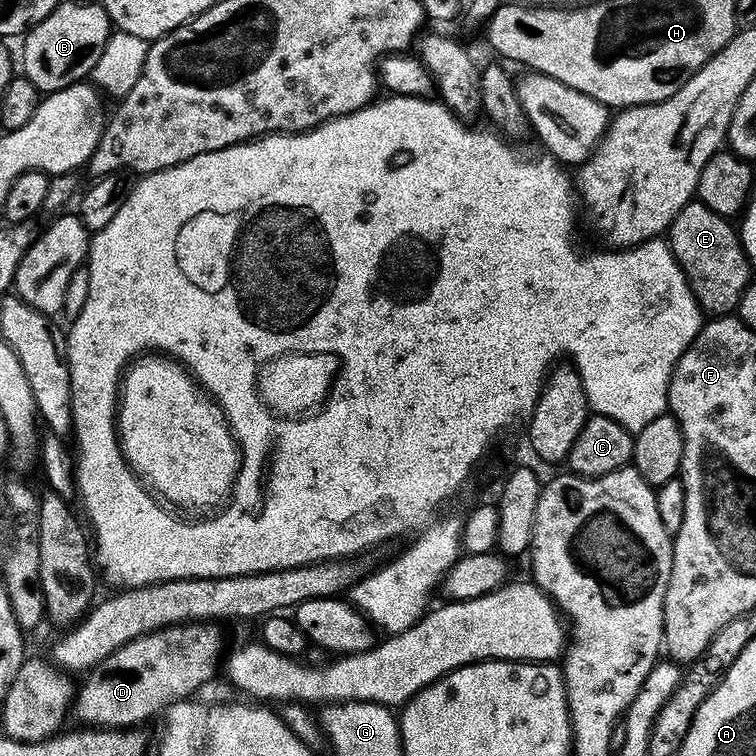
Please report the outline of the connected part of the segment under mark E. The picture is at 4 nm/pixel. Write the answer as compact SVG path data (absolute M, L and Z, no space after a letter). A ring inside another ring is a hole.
M694 198L678 210L666 239L701 313L712 318L735 313L746 286L753 279L754 270L748 265L748 256L740 244L740 233L733 221L727 216L714 214L710 206Z

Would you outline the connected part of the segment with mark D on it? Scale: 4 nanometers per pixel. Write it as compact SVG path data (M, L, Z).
M216 622L175 624L172 628L163 628L126 642L83 677L84 685L79 685L74 701L74 716L84 726L128 730L133 726L140 726L143 720L148 720L151 716L159 717L179 700L195 697L195 692L215 674L216 667L219 664L221 667L220 628L221 625Z

